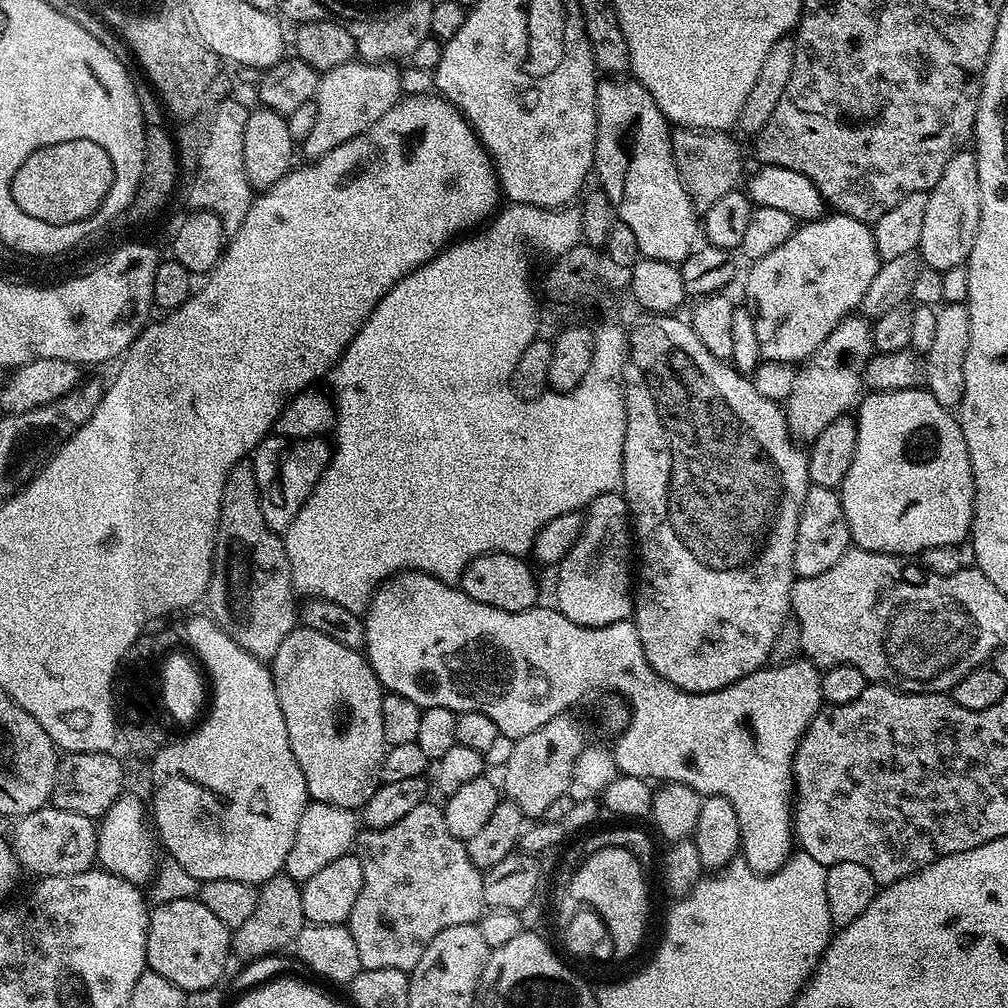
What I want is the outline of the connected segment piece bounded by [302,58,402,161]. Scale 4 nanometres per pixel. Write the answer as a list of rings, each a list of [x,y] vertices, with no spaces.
[[[354,58],[348,64],[334,66],[334,70],[321,75],[315,98],[318,115],[314,118],[310,134],[306,134],[302,141],[309,161],[330,154],[330,150],[334,150],[334,146],[342,146],[342,142],[350,142],[350,138],[374,126],[374,122],[378,122],[386,110],[396,105],[402,96],[400,72],[396,68],[399,67],[392,62],[369,62]]]

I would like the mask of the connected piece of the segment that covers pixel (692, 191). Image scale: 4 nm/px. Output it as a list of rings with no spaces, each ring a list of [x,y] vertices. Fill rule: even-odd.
[[[677,127],[672,132],[672,153],[678,166],[678,174],[692,199],[697,213],[703,214],[714,206],[714,202],[726,198],[726,194],[737,191],[736,184],[745,175],[744,160],[740,157],[737,137],[724,130],[705,130],[702,128]],[[744,172],[744,173],[743,173]]]

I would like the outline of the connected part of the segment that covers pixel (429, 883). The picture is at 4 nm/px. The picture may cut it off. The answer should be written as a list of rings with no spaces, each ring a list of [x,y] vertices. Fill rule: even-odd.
[[[425,802],[414,806],[410,814],[406,814],[399,822],[394,822],[394,826],[385,828],[369,828],[361,831],[358,836],[358,855],[362,862],[362,890],[358,893],[358,902],[354,902],[354,910],[350,910],[350,918],[346,921],[346,927],[354,938],[354,943],[358,945],[358,958],[360,959],[361,969],[370,970],[402,970],[411,973],[414,966],[418,966],[418,958],[426,954],[426,946],[434,942],[434,938],[450,926],[462,926],[463,924],[475,924],[486,911],[484,903],[484,872],[474,862],[470,862],[467,843],[454,834],[450,834],[450,826],[446,826],[443,807],[439,803]]]

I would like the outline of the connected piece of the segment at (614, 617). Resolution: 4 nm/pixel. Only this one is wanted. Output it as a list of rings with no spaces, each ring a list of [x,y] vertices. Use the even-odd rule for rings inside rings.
[[[607,492],[594,498],[586,509],[584,516],[584,529],[578,538],[578,542],[574,542],[574,546],[570,550],[570,554],[566,554],[566,558],[561,560],[556,572],[556,601],[555,607],[562,614],[566,614],[566,618],[570,618],[570,622],[578,622],[582,626],[606,626],[610,622],[622,622],[629,619],[634,612],[634,529],[630,523],[630,513],[628,511],[628,503],[624,501],[620,492]]]

